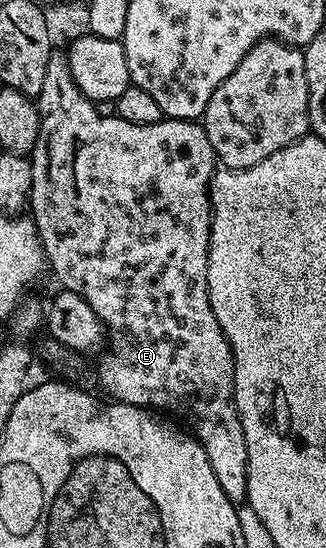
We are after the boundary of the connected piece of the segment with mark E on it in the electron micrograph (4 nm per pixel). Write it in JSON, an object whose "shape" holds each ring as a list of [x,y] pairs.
{"shape":[[[61,52],[52,53],[49,60],[49,69],[45,72],[45,84],[41,87],[41,92],[37,99],[39,107],[39,135],[37,136],[37,144],[35,149],[31,151],[29,157],[31,159],[31,167],[33,168],[33,184],[31,185],[31,201],[29,203],[29,214],[35,224],[35,231],[39,233],[39,242],[43,245],[43,253],[46,261],[49,263],[49,270],[55,273],[55,278],[60,283],[62,289],[69,292],[77,292],[85,300],[85,304],[89,304],[89,308],[93,308],[93,312],[97,312],[97,316],[102,320],[106,333],[109,335],[109,346],[111,342],[111,351],[108,354],[100,353],[99,358],[99,382],[103,385],[102,393],[108,399],[116,402],[124,402],[130,406],[142,406],[150,408],[155,412],[162,412],[164,415],[170,416],[172,419],[178,420],[190,433],[194,434],[196,440],[201,444],[201,448],[205,448],[205,456],[209,456],[209,464],[213,467],[213,476],[217,476],[217,484],[221,484],[221,492],[225,492],[225,496],[229,496],[229,500],[236,504],[243,504],[247,501],[247,477],[249,476],[249,452],[245,448],[245,428],[241,428],[241,420],[239,413],[235,407],[235,365],[233,364],[233,352],[229,340],[225,336],[225,332],[221,332],[221,324],[217,324],[217,316],[213,316],[213,308],[209,304],[209,292],[207,291],[207,261],[209,260],[209,236],[211,235],[211,177],[217,172],[217,159],[213,152],[213,144],[209,144],[209,136],[205,136],[205,128],[195,120],[186,118],[169,118],[164,116],[157,124],[129,124],[129,120],[121,120],[118,116],[114,118],[106,118],[101,116],[95,110],[95,103],[90,98],[86,98],[84,94],[77,88],[77,84],[71,75],[71,69],[67,63],[67,54]]]}

